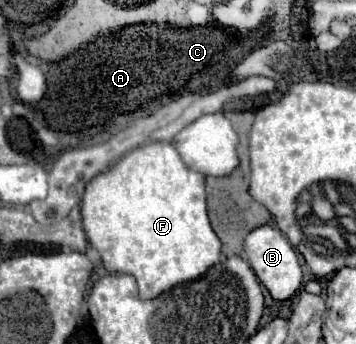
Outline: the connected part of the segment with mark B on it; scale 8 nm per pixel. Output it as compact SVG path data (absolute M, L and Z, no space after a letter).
M265 224L265 226L251 230L245 238L245 254L247 254L247 262L255 270L257 278L271 292L271 296L275 300L287 300L299 290L301 280L303 280L301 266L299 266L299 260L297 260L293 246L289 244L287 236L279 228Z

